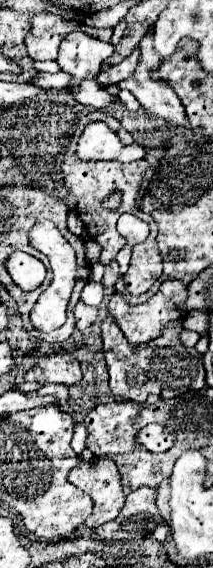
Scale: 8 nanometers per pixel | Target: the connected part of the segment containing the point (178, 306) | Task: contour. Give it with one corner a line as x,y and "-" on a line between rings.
167,280
159,286
157,294
153,294
147,302
139,304
139,306
129,306
123,298
123,294
119,292
113,292
111,300
109,300
109,314
117,320
119,328
123,330
125,338
131,342
131,344
143,344
143,342
149,342
153,338
157,338
163,330
165,324
173,322
173,320
179,320
187,314
185,310
185,300
187,300
187,286
179,280

